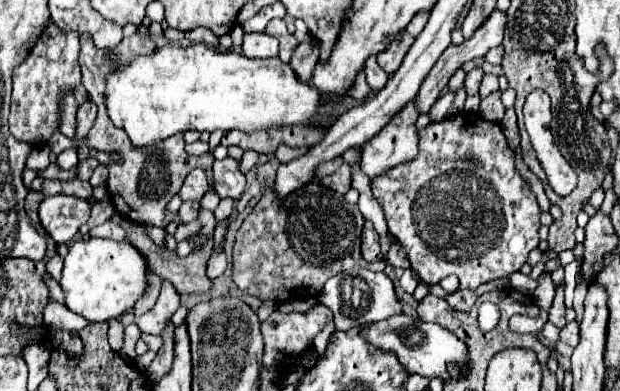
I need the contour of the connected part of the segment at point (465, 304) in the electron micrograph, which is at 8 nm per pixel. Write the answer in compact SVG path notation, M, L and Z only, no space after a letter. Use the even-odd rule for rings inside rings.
M499 279L499 281L493 281L493 283L485 283L485 285L477 287L475 291L461 291L461 289L459 289L459 291L455 291L455 293L448 294L446 301L451 307L459 309L459 311L469 311L483 293L493 291L493 289L503 289L503 287L507 287L507 285L509 285L507 279Z

